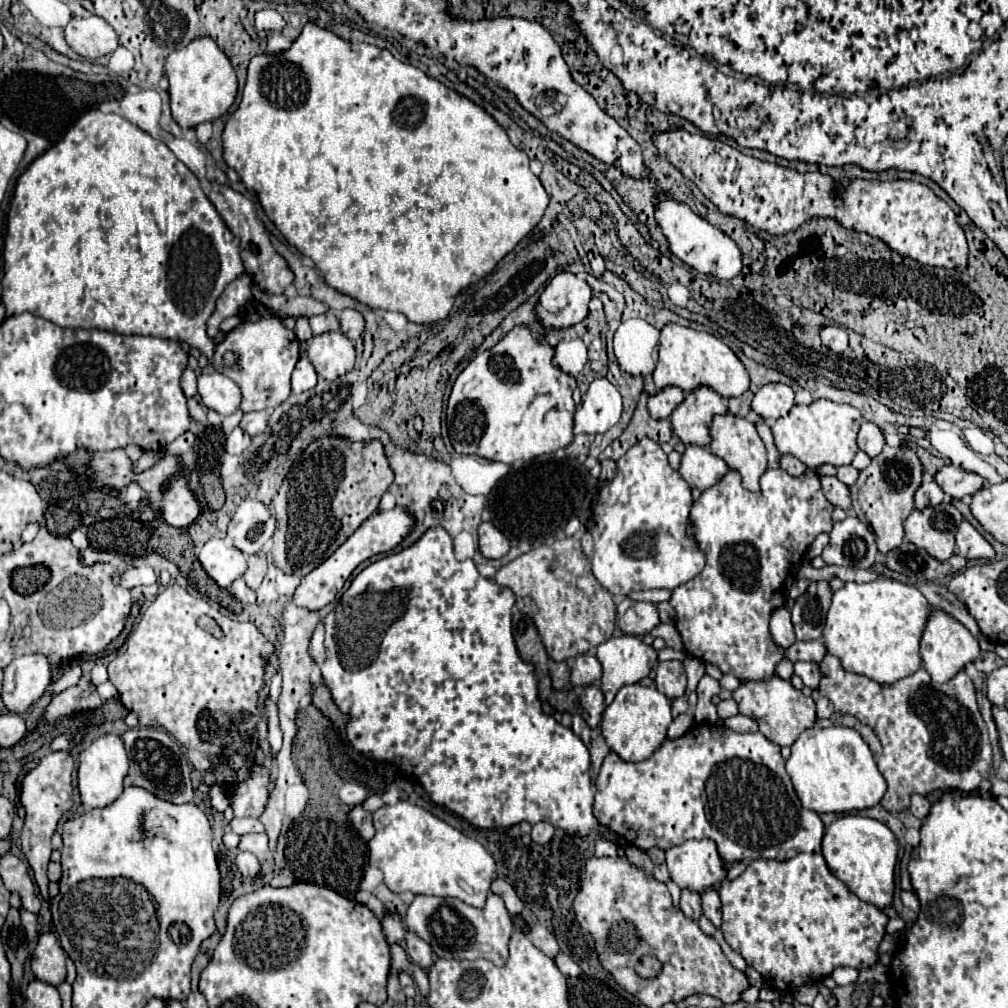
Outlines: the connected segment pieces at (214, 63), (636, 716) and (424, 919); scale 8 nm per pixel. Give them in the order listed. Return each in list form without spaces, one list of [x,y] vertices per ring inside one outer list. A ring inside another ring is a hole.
[[[201,36],[191,40],[185,48],[175,50],[165,60],[165,74],[169,80],[171,114],[181,128],[195,128],[201,122],[213,122],[233,104],[237,96],[237,76],[213,38]]]
[[[631,684],[623,686],[611,706],[603,712],[601,732],[607,746],[617,752],[623,760],[639,762],[649,758],[667,736],[667,726],[671,724],[671,702],[653,686]]]
[[[489,892],[483,908],[467,906],[459,898],[437,898],[417,894],[405,914],[405,922],[433,948],[433,952],[439,958],[461,958],[461,960],[485,958],[501,966],[507,960],[507,942],[511,936],[513,922],[499,894]]]

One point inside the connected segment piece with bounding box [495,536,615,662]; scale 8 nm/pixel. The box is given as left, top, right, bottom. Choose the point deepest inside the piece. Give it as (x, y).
(553, 586)

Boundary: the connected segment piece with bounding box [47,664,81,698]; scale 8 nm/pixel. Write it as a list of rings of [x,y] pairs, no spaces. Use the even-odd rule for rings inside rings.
[[[73,664],[73,666],[71,666],[59,680],[55,680],[55,682],[49,684],[47,694],[53,698],[53,696],[57,696],[59,692],[63,692],[63,690],[75,686],[75,684],[79,682],[79,678],[81,678],[81,666],[79,666],[79,664]]]

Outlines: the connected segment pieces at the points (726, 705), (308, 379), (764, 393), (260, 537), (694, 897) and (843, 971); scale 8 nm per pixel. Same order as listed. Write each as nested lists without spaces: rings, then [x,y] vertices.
[[[733,699],[721,700],[717,704],[717,712],[721,719],[725,720],[738,714],[738,704]]]
[[[301,356],[295,370],[293,370],[293,376],[291,376],[291,390],[295,394],[301,394],[305,390],[311,390],[315,384],[317,384],[315,368],[311,366],[307,356]]]
[[[771,382],[757,390],[751,408],[765,420],[777,420],[781,416],[787,416],[793,404],[793,388],[787,384]]]
[[[243,500],[229,522],[229,536],[243,554],[255,554],[275,532],[275,516],[259,500]]]
[[[681,890],[681,902],[679,902],[683,914],[687,918],[693,918],[697,920],[701,916],[701,900],[699,900],[699,894],[697,892],[691,892],[691,890]]]
[[[839,968],[831,974],[831,978],[839,984],[839,986],[847,986],[847,984],[855,984],[857,982],[859,972],[855,968]]]

